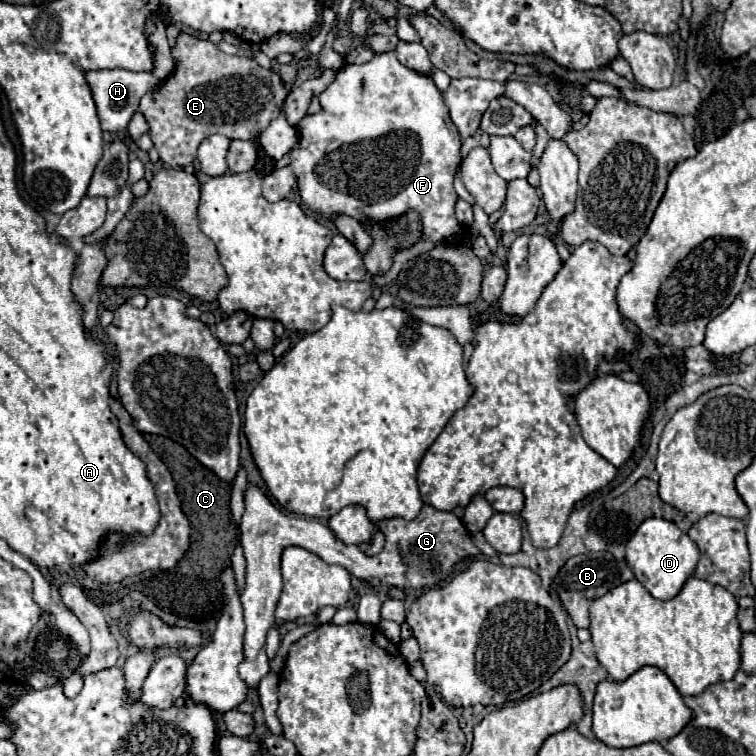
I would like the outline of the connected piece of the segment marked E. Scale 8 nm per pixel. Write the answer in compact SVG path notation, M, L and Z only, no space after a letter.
M185 32L177 36L171 56L175 70L157 92L147 92L139 104L159 158L171 168L191 164L197 146L211 134L223 134L231 140L255 140L279 116L289 94L279 74L261 68L253 58L223 54L213 42Z

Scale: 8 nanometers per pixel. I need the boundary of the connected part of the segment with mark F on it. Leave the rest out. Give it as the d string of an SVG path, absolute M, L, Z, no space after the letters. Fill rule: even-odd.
M383 52L365 64L345 64L339 68L335 80L319 94L319 100L323 112L307 114L299 120L299 140L287 154L297 178L299 196L309 210L325 220L345 214L357 222L371 220L377 224L415 210L423 218L421 240L441 244L461 242L467 236L469 228L463 228L455 218L457 194L453 190L453 178L461 164L461 138L431 76L403 66L395 52ZM391 130L391 138L381 138Z

